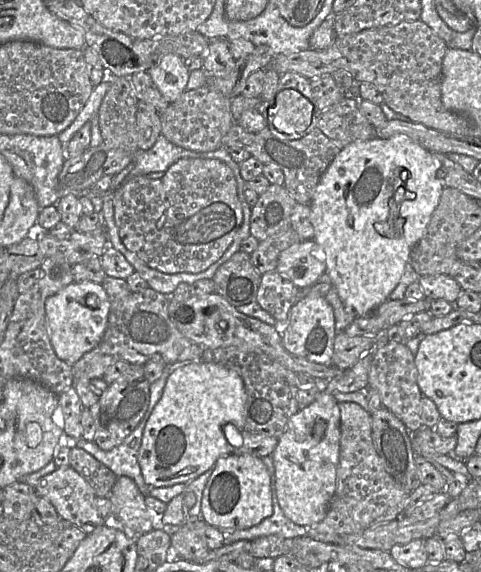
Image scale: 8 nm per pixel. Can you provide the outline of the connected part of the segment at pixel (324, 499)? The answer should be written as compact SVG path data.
M326 390L316 400L293 415L272 453L275 468L275 489L283 513L293 523L308 527L321 522L337 487L337 469L340 460L340 409L334 395Z

